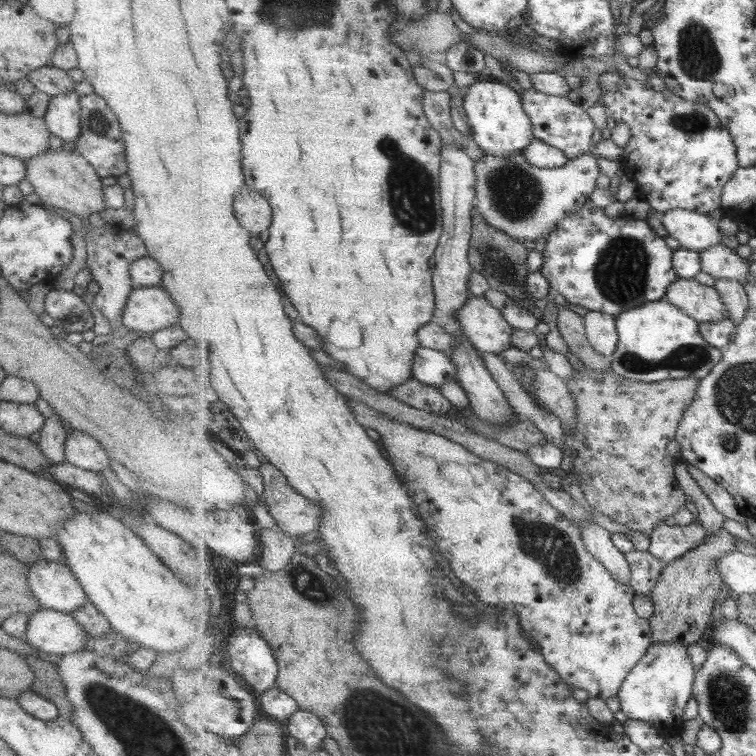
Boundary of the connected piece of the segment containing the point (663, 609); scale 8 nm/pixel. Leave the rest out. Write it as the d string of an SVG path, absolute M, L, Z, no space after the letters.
M727 530L708 535L697 548L693 548L664 567L652 592L654 613L648 618L652 626L652 644L681 642L685 645L701 642L705 628L715 610L715 599L727 588L716 562L735 550L735 540Z

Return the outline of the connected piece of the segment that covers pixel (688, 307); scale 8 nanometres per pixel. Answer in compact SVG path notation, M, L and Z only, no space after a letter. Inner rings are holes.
M679 279L669 288L666 296L675 306L680 307L697 322L721 322L730 318L731 313L723 302L719 291L695 279Z

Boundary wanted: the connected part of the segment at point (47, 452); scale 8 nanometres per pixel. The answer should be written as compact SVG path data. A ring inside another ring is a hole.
M54 412L44 420L40 428L38 449L43 453L49 463L64 463L64 440L66 425Z

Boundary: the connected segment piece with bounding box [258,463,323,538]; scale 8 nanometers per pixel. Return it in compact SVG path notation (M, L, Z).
M270 463L258 468L264 479L264 500L267 510L285 534L299 537L318 531L322 506L311 502L293 489L287 477Z

